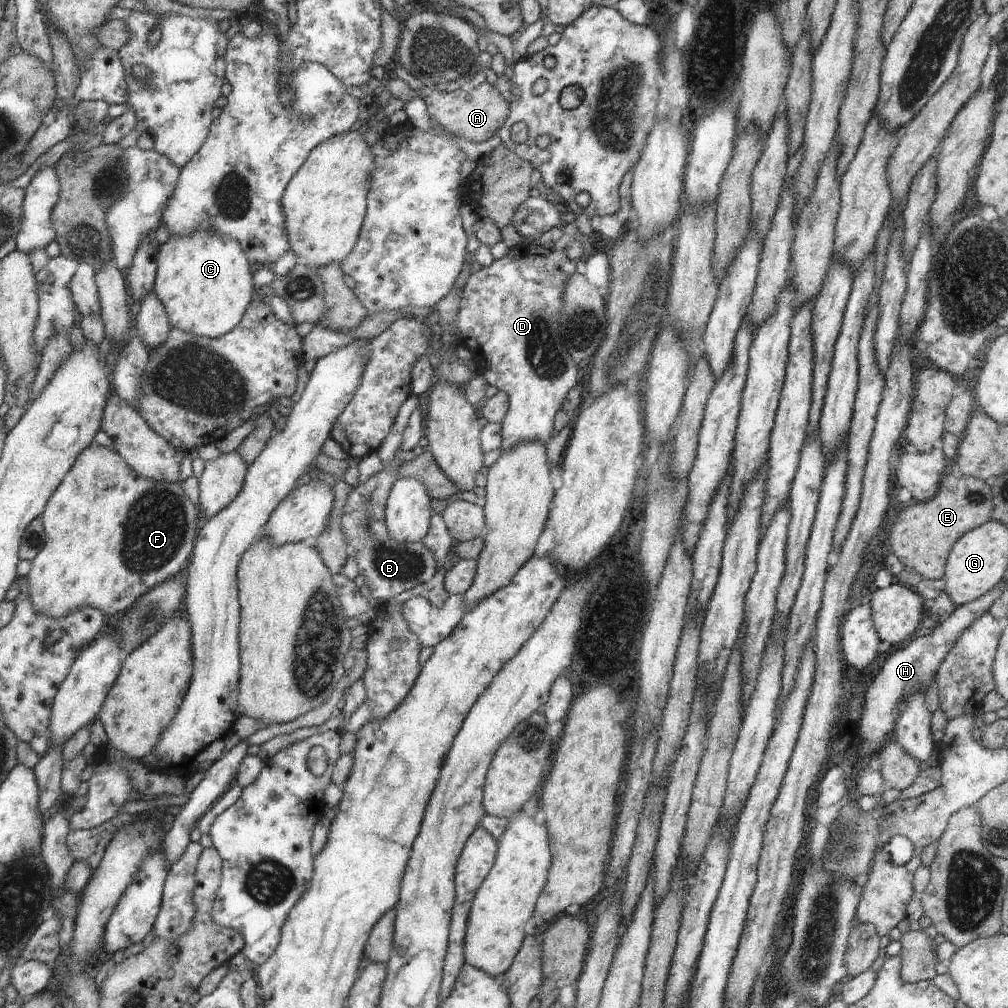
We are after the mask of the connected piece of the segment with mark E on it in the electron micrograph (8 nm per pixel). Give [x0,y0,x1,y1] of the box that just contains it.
[890,471,992,579]

